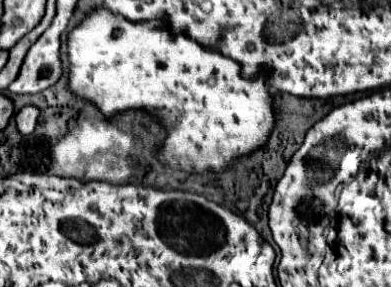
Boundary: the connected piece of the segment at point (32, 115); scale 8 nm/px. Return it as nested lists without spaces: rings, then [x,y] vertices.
[[[35,105],[23,107],[23,109],[17,113],[17,117],[15,117],[19,133],[21,133],[21,135],[31,135],[31,133],[35,131],[35,127],[37,127],[39,115],[41,115],[41,109],[39,109],[39,107],[35,107]]]

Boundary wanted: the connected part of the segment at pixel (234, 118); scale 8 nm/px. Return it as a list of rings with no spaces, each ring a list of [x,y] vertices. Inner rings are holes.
[[[107,7],[95,9],[75,31],[69,33],[69,87],[79,97],[93,101],[103,115],[111,117],[123,109],[163,109],[167,107],[175,119],[175,135],[167,135],[159,153],[159,161],[185,171],[221,171],[235,157],[249,155],[259,145],[265,145],[275,125],[271,99],[273,93],[265,87],[265,79],[241,79],[241,67],[229,57],[209,53],[185,35],[171,37],[163,23],[131,23],[121,15],[113,15]]]

